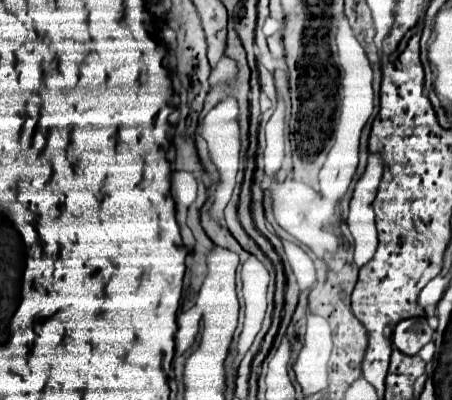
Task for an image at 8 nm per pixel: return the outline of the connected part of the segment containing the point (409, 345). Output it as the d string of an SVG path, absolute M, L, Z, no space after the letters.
M407 318L401 320L393 330L393 344L399 352L415 356L433 336L433 330L427 326L425 318Z

